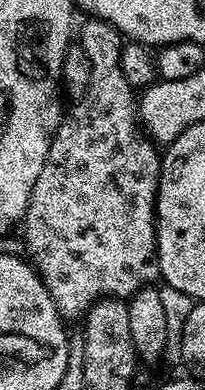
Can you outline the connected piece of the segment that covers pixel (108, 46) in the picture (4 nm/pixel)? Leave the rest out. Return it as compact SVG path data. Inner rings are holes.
M88 17L83 20L85 23L78 27L78 45L86 53L86 57L92 66L90 73L90 85L84 95L75 100L72 112L65 114L60 120L60 127L56 131L56 136L52 138L50 153L46 157L46 165L42 173L38 173L38 181L34 181L34 193L30 193L28 208L22 220L24 227L24 247L29 251L31 262L34 264L40 280L44 282L44 287L50 293L57 311L65 320L71 321L72 318L83 317L88 314L92 304L97 299L123 299L127 300L129 295L133 295L138 289L149 286L157 278L158 268L156 265L156 190L160 184L160 161L161 152L157 144L153 143L144 134L141 124L138 122L138 95L122 77L120 68L120 49L122 46L122 36L114 25L110 25L102 19Z

